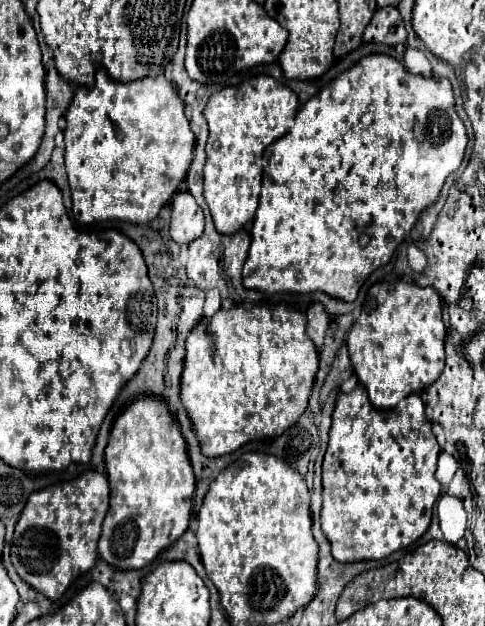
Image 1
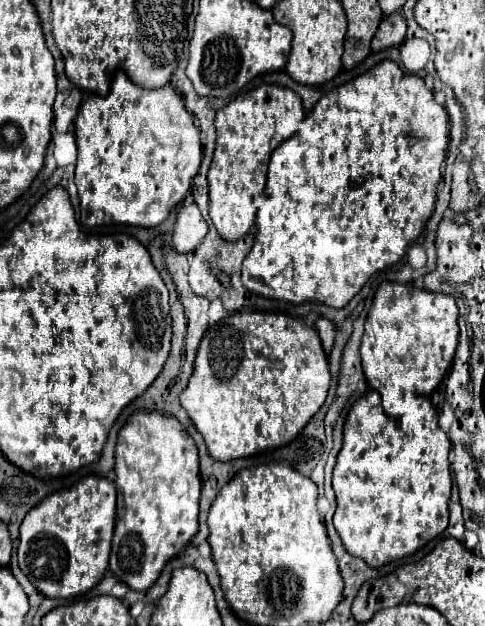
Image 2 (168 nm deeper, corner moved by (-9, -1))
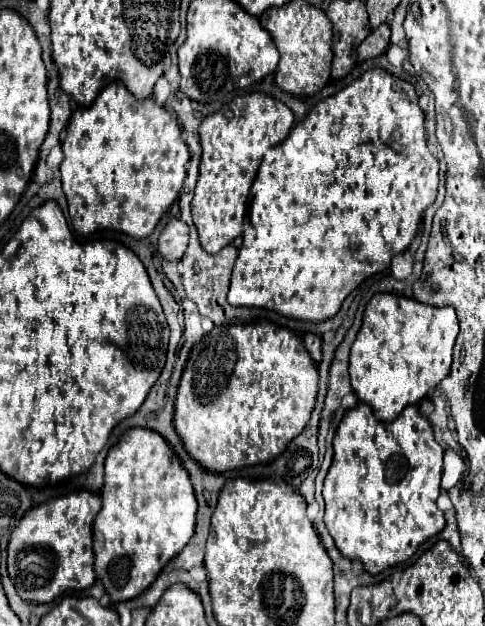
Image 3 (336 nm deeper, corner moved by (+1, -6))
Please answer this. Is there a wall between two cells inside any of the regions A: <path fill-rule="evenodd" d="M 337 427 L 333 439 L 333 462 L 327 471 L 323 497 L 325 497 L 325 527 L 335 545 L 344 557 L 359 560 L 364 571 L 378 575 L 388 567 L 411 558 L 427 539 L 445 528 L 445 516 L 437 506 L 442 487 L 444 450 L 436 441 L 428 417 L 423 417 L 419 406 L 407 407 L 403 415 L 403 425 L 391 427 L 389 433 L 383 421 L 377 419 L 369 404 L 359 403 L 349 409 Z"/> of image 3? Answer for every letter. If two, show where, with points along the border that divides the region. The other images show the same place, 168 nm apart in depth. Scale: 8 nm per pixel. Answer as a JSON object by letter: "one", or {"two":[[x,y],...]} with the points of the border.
{"A":"one"}

